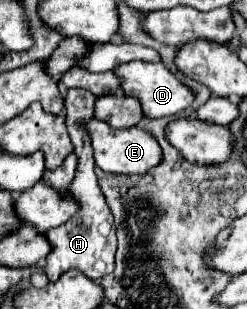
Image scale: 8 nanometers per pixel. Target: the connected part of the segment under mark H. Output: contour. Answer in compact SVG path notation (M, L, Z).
M71 88L67 92L67 98L65 98L67 130L69 130L71 142L75 146L75 154L79 156L79 166L77 166L75 180L71 182L71 186L65 192L75 202L79 202L81 210L75 216L71 216L65 224L61 224L59 228L53 228L53 230L45 232L47 240L53 244L53 250L45 260L45 274L51 282L57 282L59 276L69 268L81 270L91 280L101 280L105 274L111 274L113 268L115 268L117 240L115 240L113 214L111 214L105 198L101 194L99 184L97 184L95 160L93 160L93 148L91 148L89 132L85 132L85 128L81 128L81 124L85 124L85 120L95 118L93 116L93 100L97 100L97 96L91 96L91 92L85 92L83 88L77 88L77 90Z

